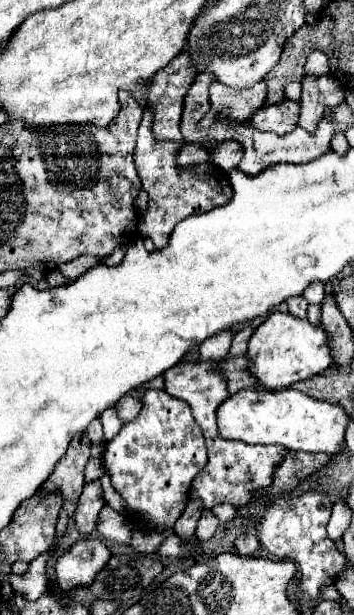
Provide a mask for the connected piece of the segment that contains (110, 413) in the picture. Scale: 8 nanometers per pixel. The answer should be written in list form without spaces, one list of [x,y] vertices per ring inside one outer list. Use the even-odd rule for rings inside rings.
[[[113,406],[107,408],[107,410],[103,412],[103,416],[101,416],[101,424],[103,424],[103,436],[105,436],[105,440],[115,438],[117,432],[121,430],[121,426],[123,426],[123,422],[119,420],[117,410],[115,410]]]

